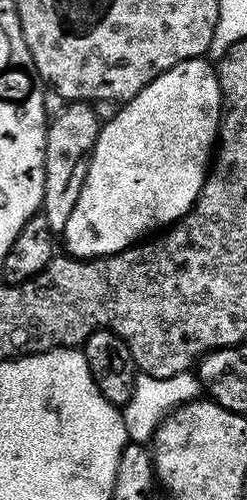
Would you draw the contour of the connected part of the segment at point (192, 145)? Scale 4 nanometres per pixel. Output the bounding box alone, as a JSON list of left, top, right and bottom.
[61,58,223,259]

